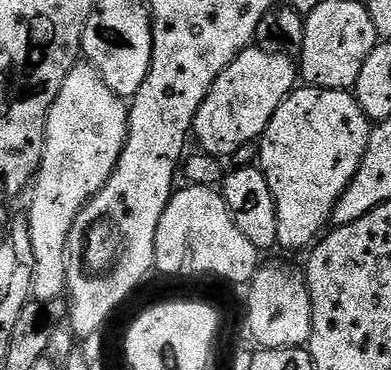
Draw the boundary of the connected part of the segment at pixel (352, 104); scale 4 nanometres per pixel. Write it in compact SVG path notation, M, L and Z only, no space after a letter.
M297 88L278 108L259 139L259 168L265 174L267 184L271 188L271 196L277 205L277 246L280 249L308 251L326 233L339 196L343 196L347 184L351 184L367 152L370 133L369 117L363 112L356 97L347 90Z

